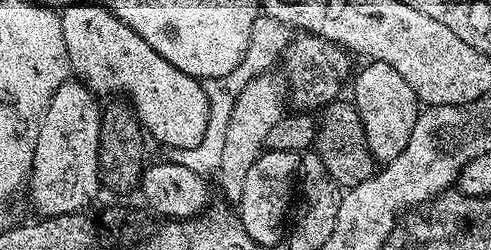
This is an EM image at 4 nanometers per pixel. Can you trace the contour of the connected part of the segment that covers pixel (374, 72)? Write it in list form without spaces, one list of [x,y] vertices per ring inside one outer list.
[[[375,60],[364,66],[366,68],[361,73],[358,71],[352,77],[351,102],[359,110],[367,146],[374,161],[384,166],[399,158],[403,150],[407,150],[411,142],[411,130],[415,130],[415,122],[419,115],[419,101],[415,90],[411,90],[411,86],[407,86],[407,81],[392,66],[387,66],[387,62]]]

